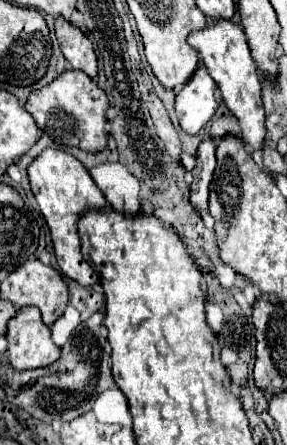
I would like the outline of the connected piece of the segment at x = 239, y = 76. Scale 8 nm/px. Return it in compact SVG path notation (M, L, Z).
M230 20L214 22L212 26L208 26L200 32L192 32L188 36L188 44L198 52L208 74L220 88L226 108L236 116L236 120L240 124L240 132L242 132L242 142L248 144L254 152L260 152L264 148L264 136L266 136L264 106L262 106L262 98L260 98L262 86L260 86L258 72L256 72L256 64L250 56L250 48L244 38L244 30Z

